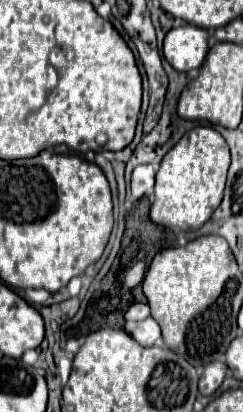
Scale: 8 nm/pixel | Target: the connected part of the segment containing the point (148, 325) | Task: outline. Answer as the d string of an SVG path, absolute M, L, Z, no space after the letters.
M149 316L141 322L125 322L125 330L141 344L141 346L153 346L161 338L159 324Z

